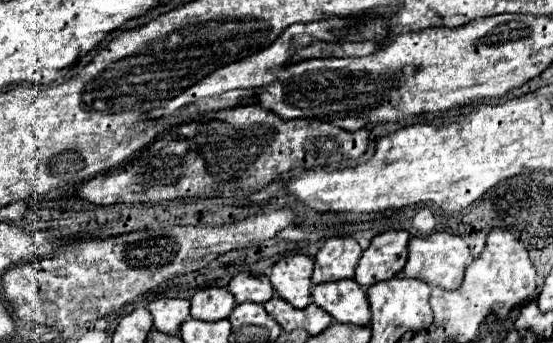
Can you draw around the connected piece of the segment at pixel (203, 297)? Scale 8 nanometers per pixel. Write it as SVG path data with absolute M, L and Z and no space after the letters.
M207 287L191 297L191 317L201 321L227 319L235 307L235 299L227 289Z

